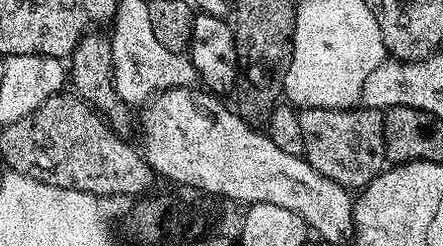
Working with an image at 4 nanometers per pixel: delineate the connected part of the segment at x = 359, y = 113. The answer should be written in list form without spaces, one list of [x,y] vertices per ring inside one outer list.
[[[303,109],[299,112],[299,127],[303,131],[304,158],[335,183],[350,191],[360,191],[385,172],[385,114],[380,109]]]

